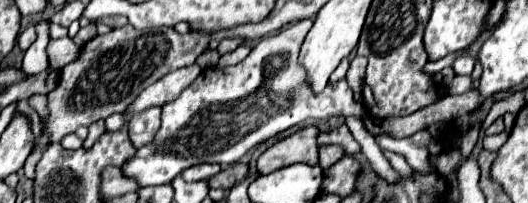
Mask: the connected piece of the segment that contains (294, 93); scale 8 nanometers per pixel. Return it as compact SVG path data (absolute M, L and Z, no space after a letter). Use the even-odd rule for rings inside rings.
M302 19L270 37L260 39L258 45L252 49L252 53L242 63L234 67L204 69L198 75L198 79L192 85L188 85L174 101L168 101L162 105L162 125L154 135L154 141L136 149L136 153L120 167L122 175L134 179L138 187L164 185L164 183L170 183L186 167L192 167L198 163L220 163L220 165L236 163L246 151L256 147L260 141L274 137L276 133L304 119L362 115L362 107L352 101L352 89L346 83L346 79L328 83L322 93L314 93L312 87L306 83L306 69L298 63L298 53L310 27L312 27L312 19Z

